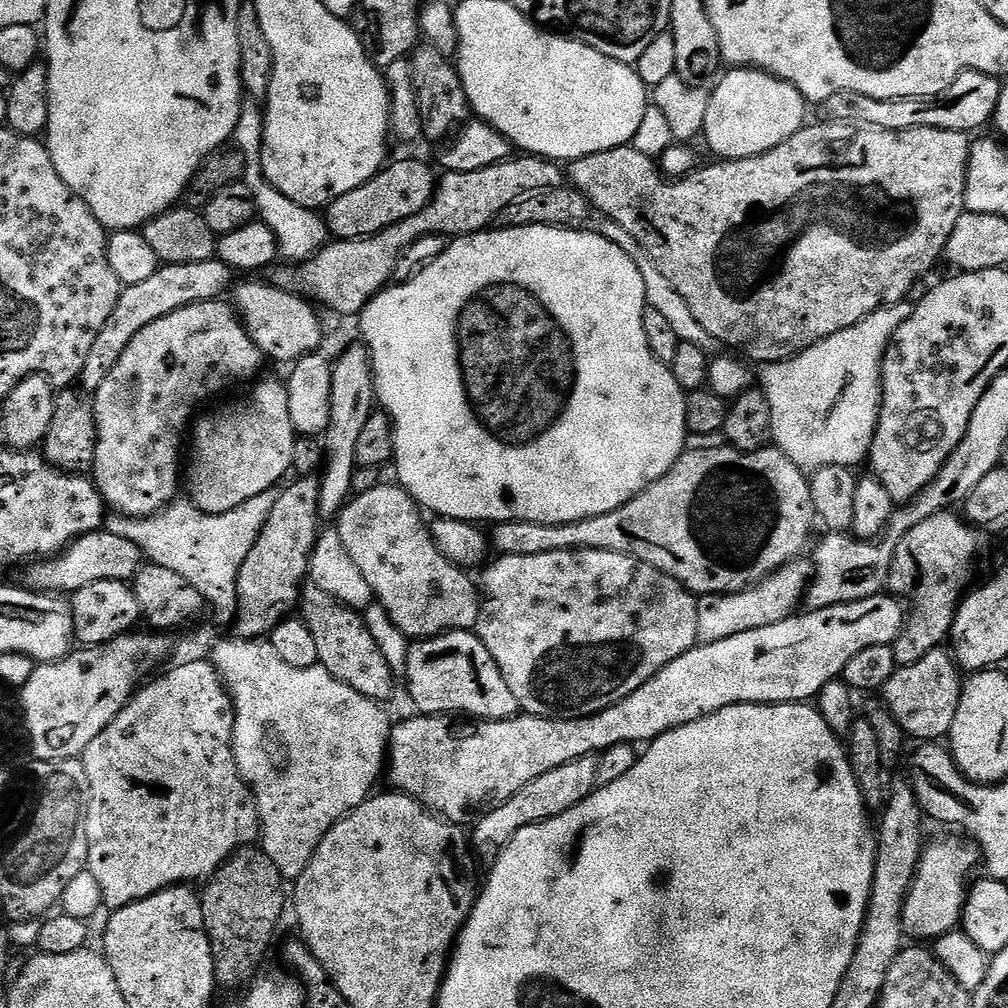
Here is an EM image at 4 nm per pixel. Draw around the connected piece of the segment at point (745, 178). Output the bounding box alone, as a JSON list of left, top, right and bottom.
[566,122,970,365]

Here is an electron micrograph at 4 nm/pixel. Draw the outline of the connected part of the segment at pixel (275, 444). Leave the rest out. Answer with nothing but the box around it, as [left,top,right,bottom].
[186,380,298,514]

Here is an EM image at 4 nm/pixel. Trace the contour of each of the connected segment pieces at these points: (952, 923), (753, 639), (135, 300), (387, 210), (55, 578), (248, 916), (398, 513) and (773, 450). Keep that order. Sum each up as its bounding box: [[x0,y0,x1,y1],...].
[[903,838,980,942],[386,594,906,822],[78,258,233,394],[327,160,438,240],[27,531,142,594],[199,846,286,989],[338,482,482,638],[490,446,817,598]]

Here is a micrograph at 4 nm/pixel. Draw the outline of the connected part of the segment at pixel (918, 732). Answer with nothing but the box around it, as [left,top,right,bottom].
[882,650,962,742]

